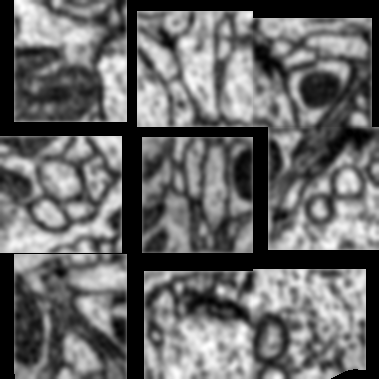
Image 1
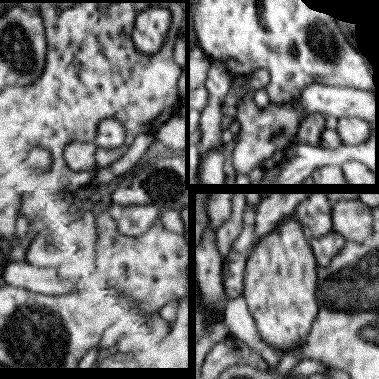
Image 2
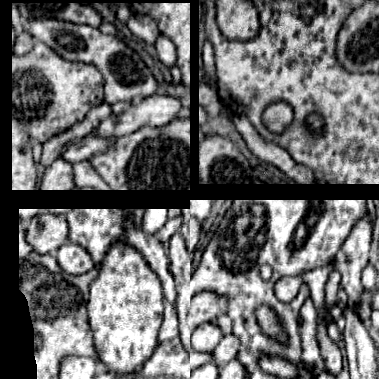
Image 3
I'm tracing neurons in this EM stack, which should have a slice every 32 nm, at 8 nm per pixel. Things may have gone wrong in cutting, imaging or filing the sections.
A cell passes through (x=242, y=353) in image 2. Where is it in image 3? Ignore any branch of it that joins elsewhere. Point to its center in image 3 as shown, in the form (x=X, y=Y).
(x=171, y=359)

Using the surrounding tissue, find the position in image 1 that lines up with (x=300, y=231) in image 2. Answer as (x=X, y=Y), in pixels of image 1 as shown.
(x=107, y=158)

